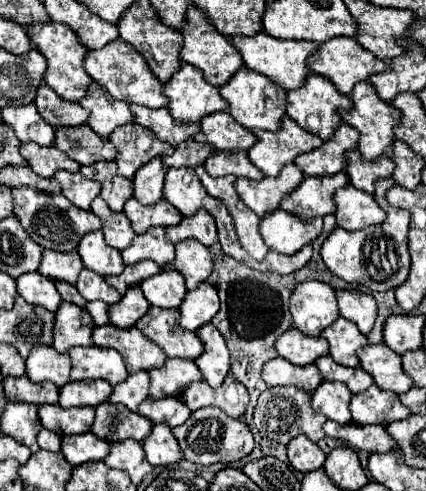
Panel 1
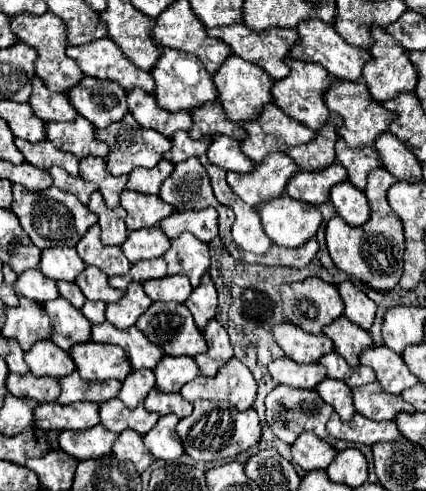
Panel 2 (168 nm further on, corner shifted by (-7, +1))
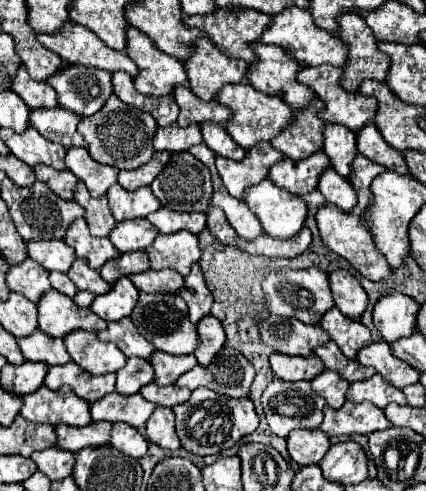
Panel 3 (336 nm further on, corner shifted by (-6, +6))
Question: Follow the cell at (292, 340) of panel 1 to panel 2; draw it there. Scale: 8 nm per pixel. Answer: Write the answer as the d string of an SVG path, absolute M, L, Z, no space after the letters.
M289 322L273 326L271 332L273 332L275 342L283 348L285 356L299 364L317 362L323 354L333 352L333 342L325 334L315 336Z

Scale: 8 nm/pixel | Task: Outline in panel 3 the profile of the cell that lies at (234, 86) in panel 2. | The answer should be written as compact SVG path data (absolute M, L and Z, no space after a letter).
M200 37L192 45L192 57L184 59L188 85L204 101L216 99L216 93L226 83L240 83L246 75L246 61L224 55L206 37Z

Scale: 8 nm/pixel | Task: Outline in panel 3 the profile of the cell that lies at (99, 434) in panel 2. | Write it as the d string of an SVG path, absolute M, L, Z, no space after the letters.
M96 421L86 427L56 425L58 447L72 453L78 453L80 449L86 449L86 447L100 447L110 443L110 431L112 431L112 423L106 423L106 421Z

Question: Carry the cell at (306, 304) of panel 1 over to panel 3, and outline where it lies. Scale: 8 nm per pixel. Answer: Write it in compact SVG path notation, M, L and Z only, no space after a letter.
M316 267L310 269L278 269L262 281L266 307L280 317L294 317L302 323L318 323L322 313L334 307L334 299L328 287L328 275Z

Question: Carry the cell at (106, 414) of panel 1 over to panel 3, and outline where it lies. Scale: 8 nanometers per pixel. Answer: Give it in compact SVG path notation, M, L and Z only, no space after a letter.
M110 393L90 405L90 413L94 421L110 421L110 423L130 423L132 427L140 429L154 413L156 405L146 401L140 393L136 395L118 395Z

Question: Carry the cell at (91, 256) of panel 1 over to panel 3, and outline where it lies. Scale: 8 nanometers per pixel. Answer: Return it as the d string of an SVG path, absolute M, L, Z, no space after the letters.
M78 217L78 221L74 221L74 225L70 225L64 241L66 241L66 245L70 245L74 249L76 257L86 259L92 269L100 269L108 259L114 259L120 255L118 249L108 241L108 237L90 235L84 217Z

